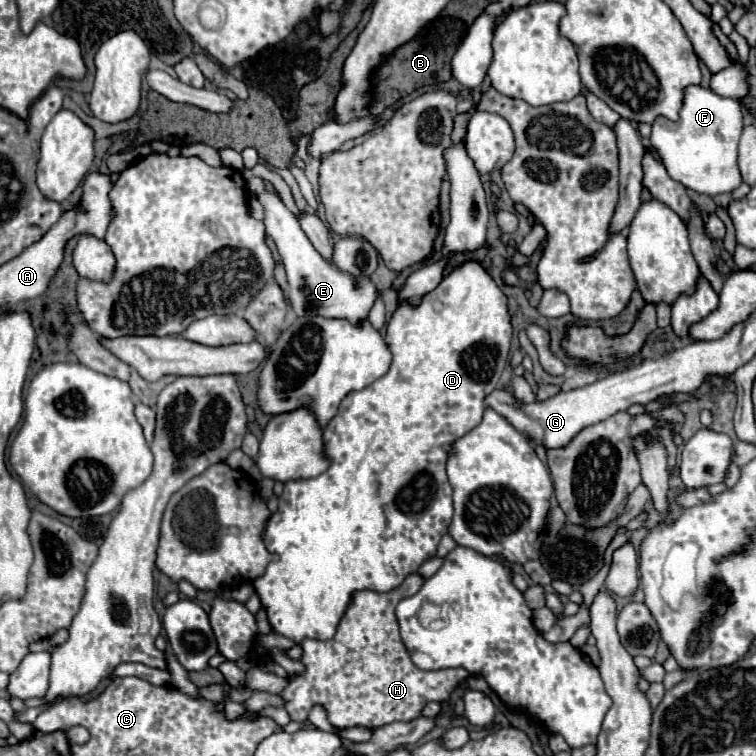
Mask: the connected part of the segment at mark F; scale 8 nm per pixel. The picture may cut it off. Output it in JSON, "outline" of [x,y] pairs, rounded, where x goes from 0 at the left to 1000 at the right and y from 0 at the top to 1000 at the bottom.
{"outline":[[[911,112],[906,118],[903,144],[896,160],[869,157],[864,163],[861,192],[869,197],[877,218],[888,237],[903,242],[909,250],[933,258],[954,258],[975,250],[980,239],[980,226],[975,224],[975,187],[983,171],[980,136],[948,128],[940,118],[925,112]]]}

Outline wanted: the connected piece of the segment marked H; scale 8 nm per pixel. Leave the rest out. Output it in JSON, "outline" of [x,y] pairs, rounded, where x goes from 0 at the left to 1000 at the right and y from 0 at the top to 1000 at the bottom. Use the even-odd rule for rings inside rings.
{"outline":[[[544,758],[525,779],[517,779],[515,784],[488,779],[467,784],[440,845],[403,845],[398,851],[398,877],[406,885],[396,890],[396,896],[385,898],[380,911],[372,917],[377,925],[377,938],[388,954],[403,954],[409,938],[422,930],[433,938],[435,954],[446,964],[470,959],[499,964],[520,954],[544,954],[554,948],[565,927],[594,925],[602,906],[607,906],[620,888],[610,882],[578,888],[552,885],[530,848],[522,816],[525,798],[552,784],[560,769],[562,766],[554,758]]]}

